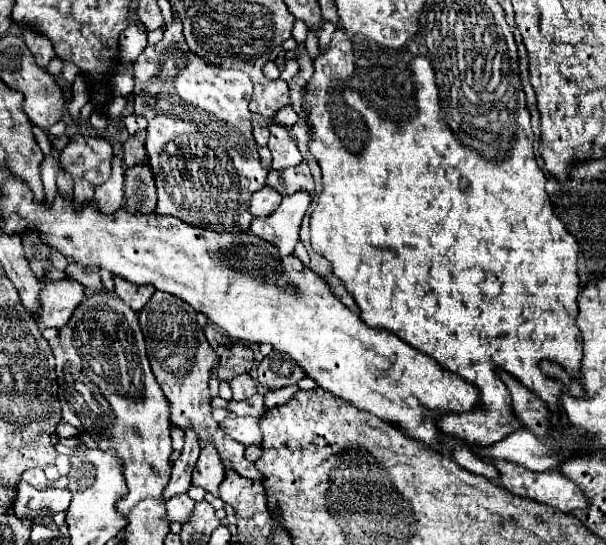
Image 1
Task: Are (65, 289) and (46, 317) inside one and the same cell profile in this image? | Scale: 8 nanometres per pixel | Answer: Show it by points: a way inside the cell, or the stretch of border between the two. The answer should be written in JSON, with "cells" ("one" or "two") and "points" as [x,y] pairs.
{"cells":"one","points":[[49,301]]}

